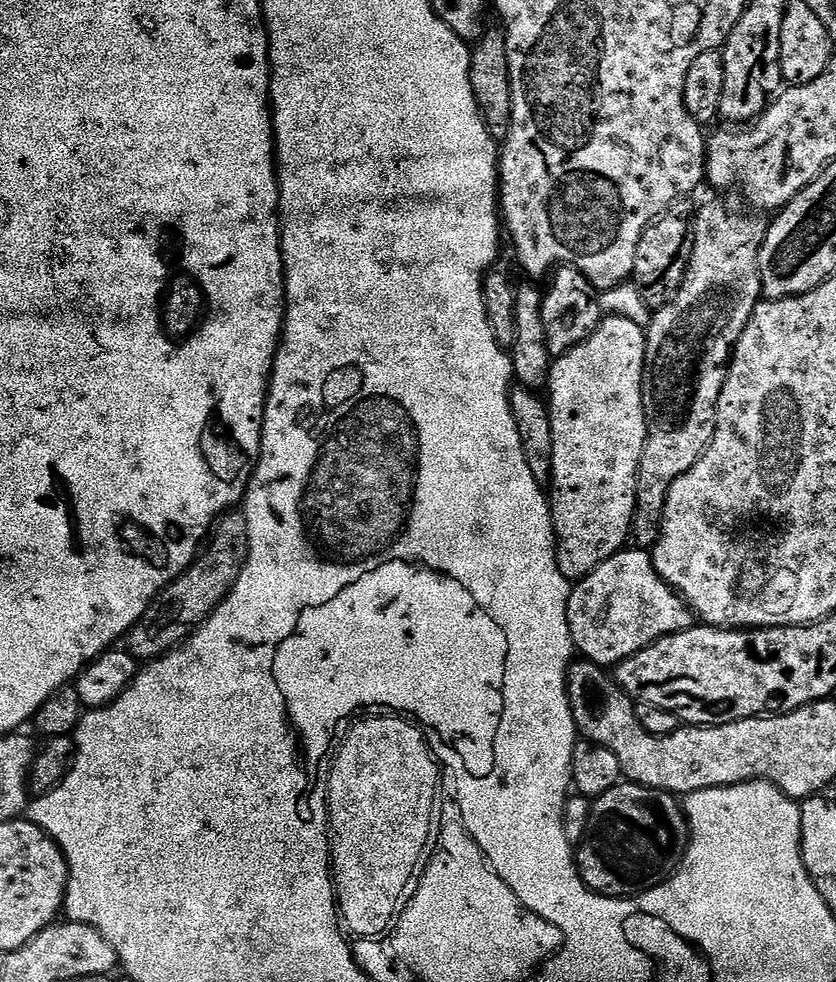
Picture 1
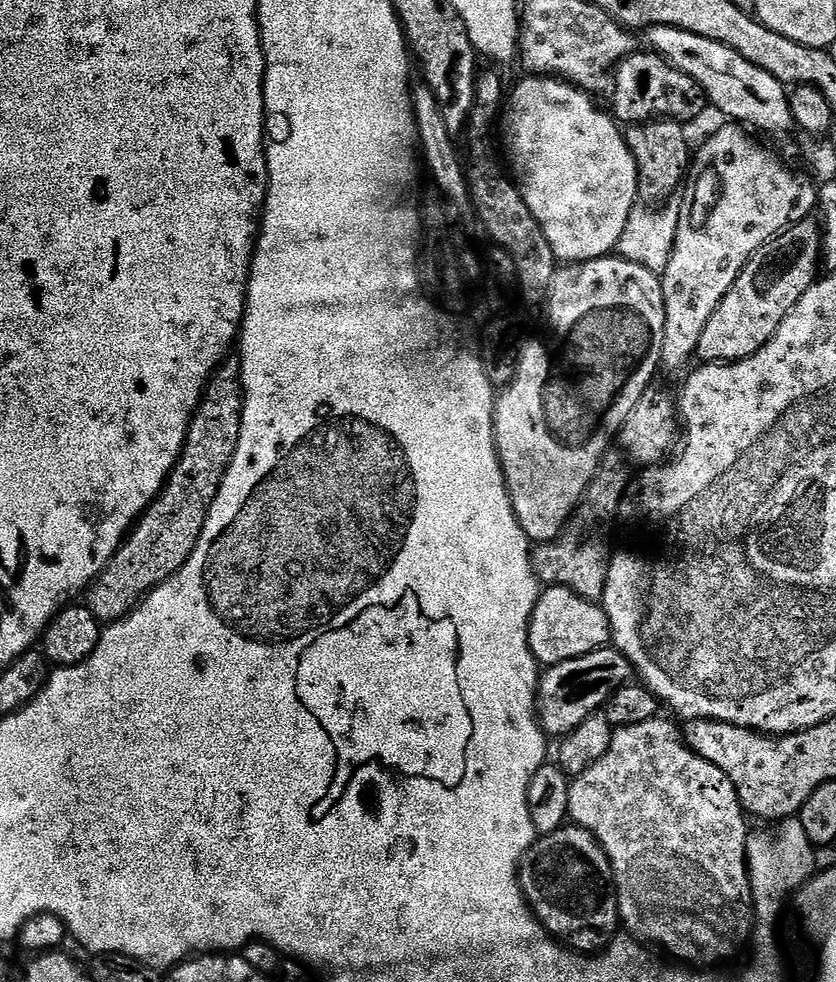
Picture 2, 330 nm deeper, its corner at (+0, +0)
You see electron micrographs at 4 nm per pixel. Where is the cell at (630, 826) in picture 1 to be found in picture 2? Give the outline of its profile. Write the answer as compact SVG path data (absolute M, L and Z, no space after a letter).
M565 826L559 828L557 832L552 832L548 836L540 836L536 843L528 849L528 853L524 855L520 862L520 888L524 891L524 899L528 901L529 908L532 909L532 915L540 921L540 925L549 932L552 937L559 940L561 944L567 946L571 951L581 954L599 954L617 939L618 931L621 927L620 911L618 910L618 894L616 893L616 876L612 873L612 863L606 854L606 850L596 839L586 831L585 828L577 828L575 826Z

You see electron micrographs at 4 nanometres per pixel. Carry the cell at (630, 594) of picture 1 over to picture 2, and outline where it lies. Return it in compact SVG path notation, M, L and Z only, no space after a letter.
M561 584L545 587L541 591L528 627L530 650L537 664L551 666L570 658L582 658L582 654L609 647L611 639L608 616L597 601L582 598Z

